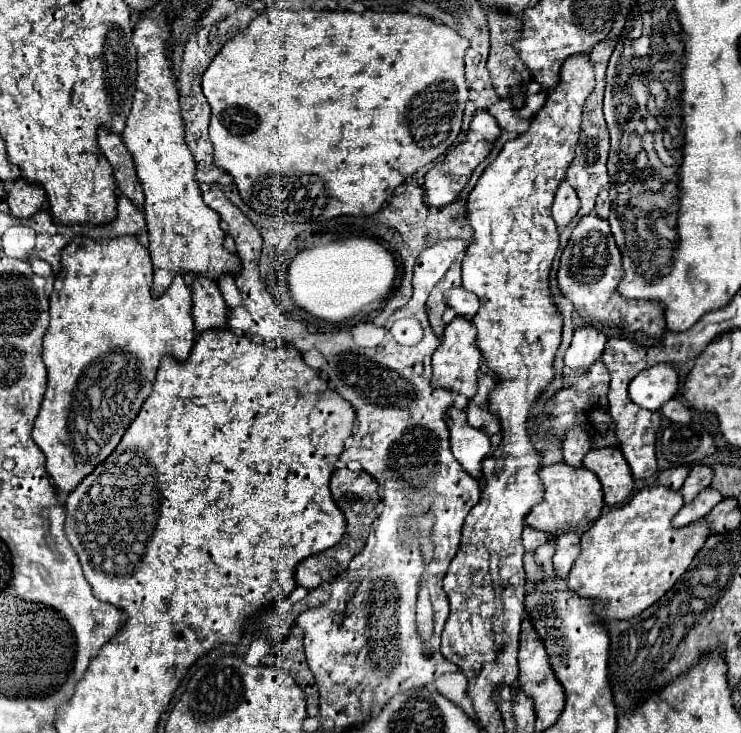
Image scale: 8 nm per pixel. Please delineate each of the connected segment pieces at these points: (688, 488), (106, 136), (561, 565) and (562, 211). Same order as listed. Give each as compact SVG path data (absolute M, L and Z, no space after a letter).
M694 465L680 489L684 503L690 503L702 489L706 489L712 481L712 469L706 465Z
M100 127L98 145L114 169L120 193L124 193L138 207L142 207L142 203L144 203L142 183L138 181L138 175L134 169L134 159L130 157L130 151L126 149L122 137L118 133L110 133L106 127Z
M564 533L564 535L556 537L554 569L556 569L558 577L568 577L578 553L580 553L580 537L578 537L578 533Z
M562 181L552 203L552 219L556 221L560 231L564 231L564 227L570 225L570 221L578 213L578 207L580 207L580 201L576 197L576 191L566 181Z

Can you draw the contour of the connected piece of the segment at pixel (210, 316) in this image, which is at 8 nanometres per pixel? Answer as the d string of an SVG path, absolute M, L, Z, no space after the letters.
M196 275L192 283L192 315L196 331L224 329L228 321L228 307L214 279Z

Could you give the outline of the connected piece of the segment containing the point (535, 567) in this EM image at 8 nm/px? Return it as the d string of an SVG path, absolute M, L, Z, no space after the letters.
M534 552L524 554L523 565L527 580L531 585L537 585L543 581L544 572L534 559Z

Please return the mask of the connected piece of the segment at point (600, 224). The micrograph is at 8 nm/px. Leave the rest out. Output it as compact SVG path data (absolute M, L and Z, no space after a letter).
M582 217L578 227L560 257L558 287L562 295L574 305L576 311L592 311L592 321L596 323L616 323L624 335L642 333L650 341L660 341L664 335L664 315L662 309L646 301L626 301L616 295L616 285L622 277L622 257L610 233L608 221L600 217Z

